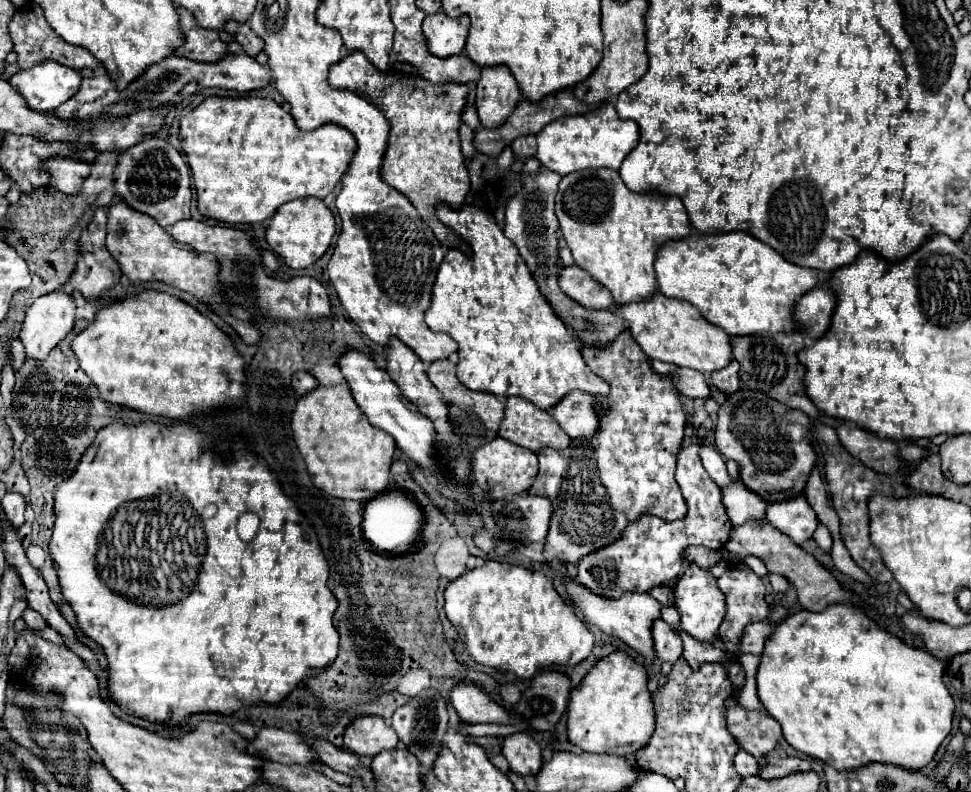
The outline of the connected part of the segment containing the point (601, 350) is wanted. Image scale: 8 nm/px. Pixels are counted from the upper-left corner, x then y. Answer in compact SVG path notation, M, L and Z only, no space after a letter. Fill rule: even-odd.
M624 331L612 347L586 345L582 355L588 367L610 383L608 405L596 407L598 429L592 439L576 439L564 451L542 447L538 451L540 471L534 485L528 489L530 495L546 495L552 499L554 515L546 537L544 557L548 563L560 559L562 563L576 563L584 555L616 541L622 529L642 513L652 513L664 521L676 521L686 515L686 501L680 495L680 487L674 479L676 453L682 445L686 431L686 415L682 411L680 393L672 383L672 375L658 375L650 369L648 357L642 353L630 331Z

